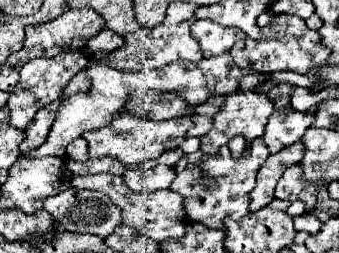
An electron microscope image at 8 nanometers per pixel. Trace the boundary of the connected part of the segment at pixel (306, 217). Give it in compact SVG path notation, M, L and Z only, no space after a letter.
M304 213L294 217L294 227L296 231L306 231L310 235L316 235L322 229L322 221L318 221L318 217L314 217L312 213Z

